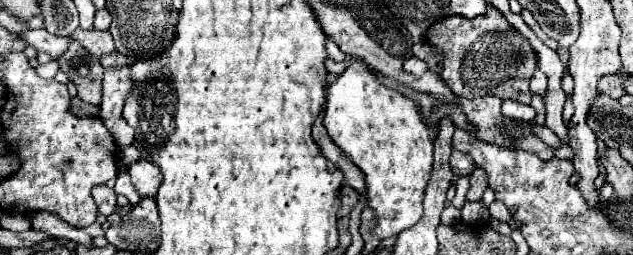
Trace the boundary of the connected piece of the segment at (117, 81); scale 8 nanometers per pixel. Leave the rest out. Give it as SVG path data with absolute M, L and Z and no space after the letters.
M129 66L114 69L106 68L103 79L103 102L101 102L101 120L113 134L119 150L127 148L133 142L133 128L123 120L123 100L133 88L133 78L129 76Z

